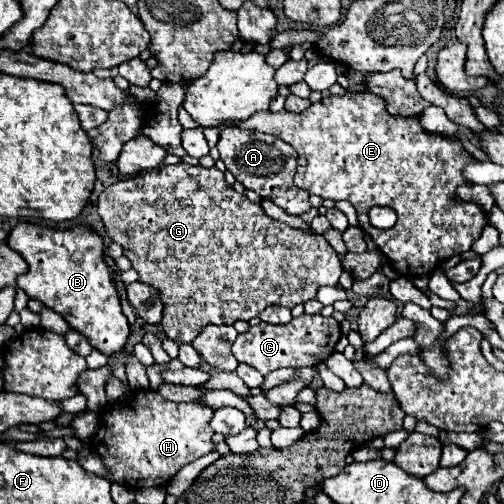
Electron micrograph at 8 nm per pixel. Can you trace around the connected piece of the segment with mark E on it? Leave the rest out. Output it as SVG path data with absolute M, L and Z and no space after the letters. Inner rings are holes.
M346 92L344 96L328 96L320 102L312 104L302 114L292 114L288 110L282 112L260 112L248 118L248 122L236 122L238 128L258 130L266 134L274 134L284 142L292 144L298 152L298 172L294 176L296 186L318 194L330 200L348 200L358 214L360 228L372 238L378 250L388 258L388 262L406 278L432 274L444 260L454 254L462 254L470 250L472 242L480 236L486 214L480 206L472 202L456 202L454 192L464 184L462 166L466 160L474 158L464 150L460 140L448 140L440 134L428 134L420 128L416 118L400 118L390 116L386 112L386 104L372 92ZM372 206L390 206L398 214L398 222L390 230L378 230L368 220L368 210Z

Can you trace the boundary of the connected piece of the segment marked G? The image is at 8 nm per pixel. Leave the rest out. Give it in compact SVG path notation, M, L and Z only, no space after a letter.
M176 164L176 166L158 166L150 172L140 172L138 176L134 178L128 178L128 180L122 180L122 182L116 182L116 184L110 184L100 196L98 196L98 214L106 226L106 234L110 236L112 242L120 244L124 248L124 256L132 262L132 268L138 272L138 280L144 282L144 284L150 284L152 288L158 290L160 298L162 298L162 304L164 304L164 318L160 322L160 330L176 340L178 344L190 344L204 326L208 324L234 324L236 320L250 320L250 318L256 318L266 306L272 306L272 304L278 304L278 306L286 306L286 308L292 308L296 304L304 304L306 300L314 298L318 288L320 286L336 286L338 284L338 278L342 274L342 262L338 258L338 254L334 252L334 248L320 236L320 234L308 234L308 232L302 232L302 230L296 230L296 228L290 228L288 224L284 222L278 222L278 220L272 220L268 218L260 204L254 204L250 202L244 194L238 194L232 186L226 184L224 180L224 174L218 170L218 168L202 168L202 166L190 166L190 164Z

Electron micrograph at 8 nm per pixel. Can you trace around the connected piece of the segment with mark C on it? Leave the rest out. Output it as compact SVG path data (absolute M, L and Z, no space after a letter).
M302 314L282 326L260 322L258 326L252 326L248 332L238 334L236 342L232 344L232 354L238 362L250 364L262 376L266 376L278 368L300 368L320 364L334 352L334 346L340 340L340 336L340 324L332 316L324 318L322 314Z

